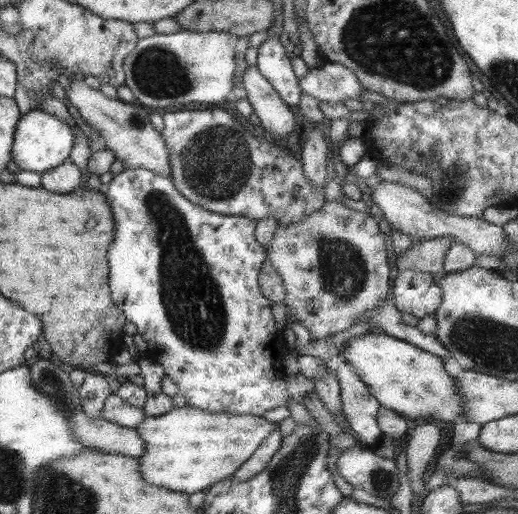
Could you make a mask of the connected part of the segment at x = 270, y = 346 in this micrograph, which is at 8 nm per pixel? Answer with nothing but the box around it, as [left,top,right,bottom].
[103,169,313,417]

